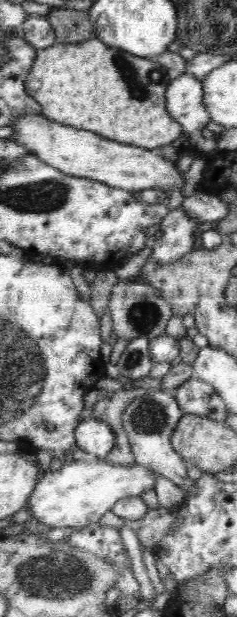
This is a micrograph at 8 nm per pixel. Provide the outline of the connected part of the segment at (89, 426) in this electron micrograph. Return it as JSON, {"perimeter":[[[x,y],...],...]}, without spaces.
{"perimeter":[[[96,419],[80,422],[76,431],[76,447],[87,453],[87,456],[104,457],[116,445],[116,436],[106,422]]]}

